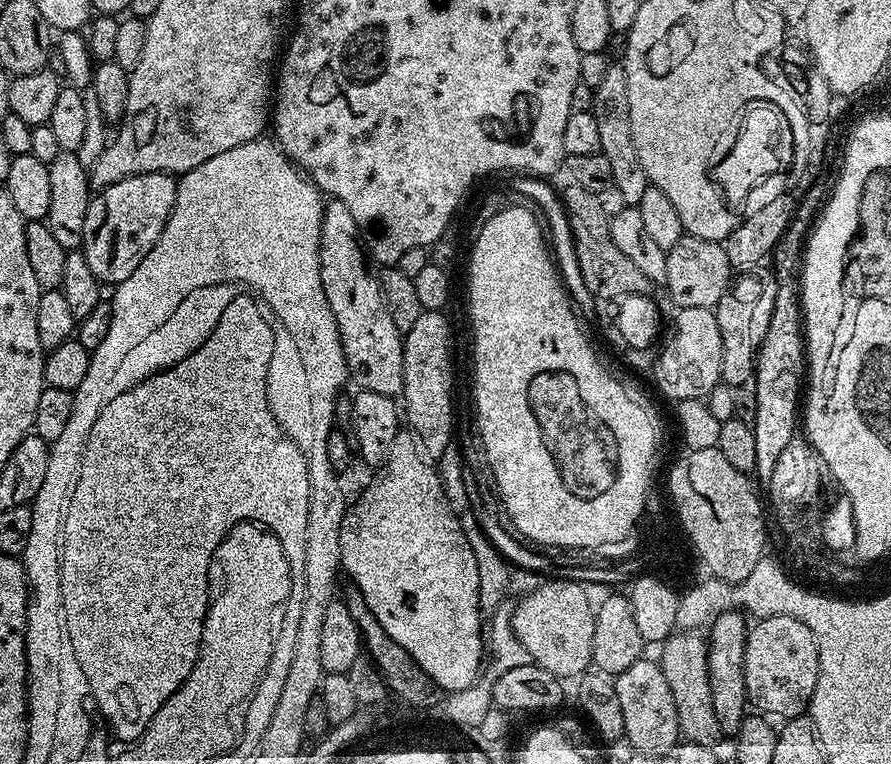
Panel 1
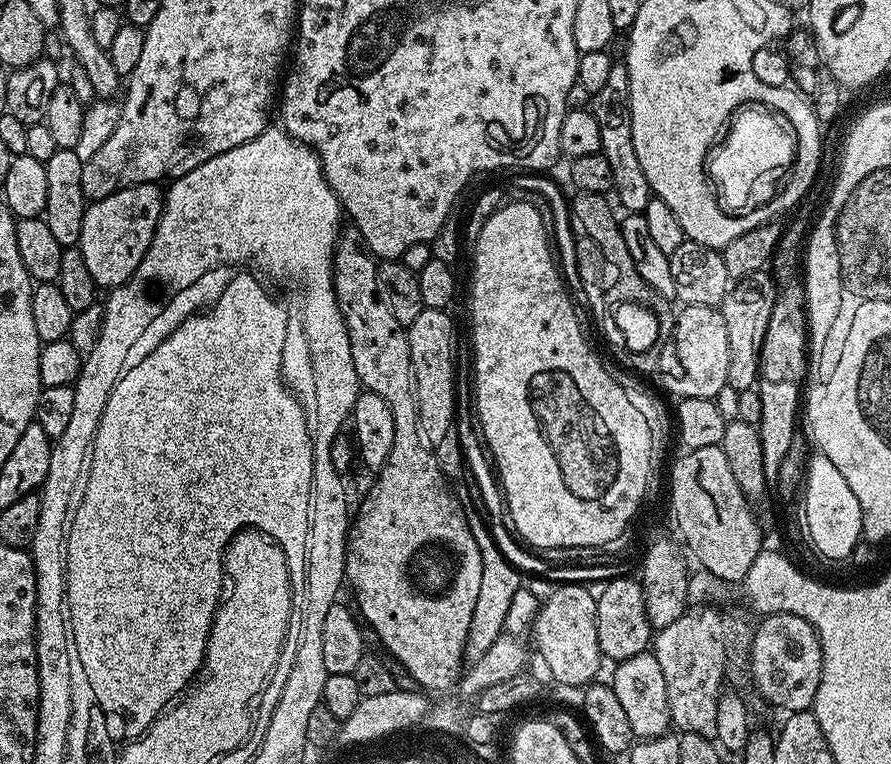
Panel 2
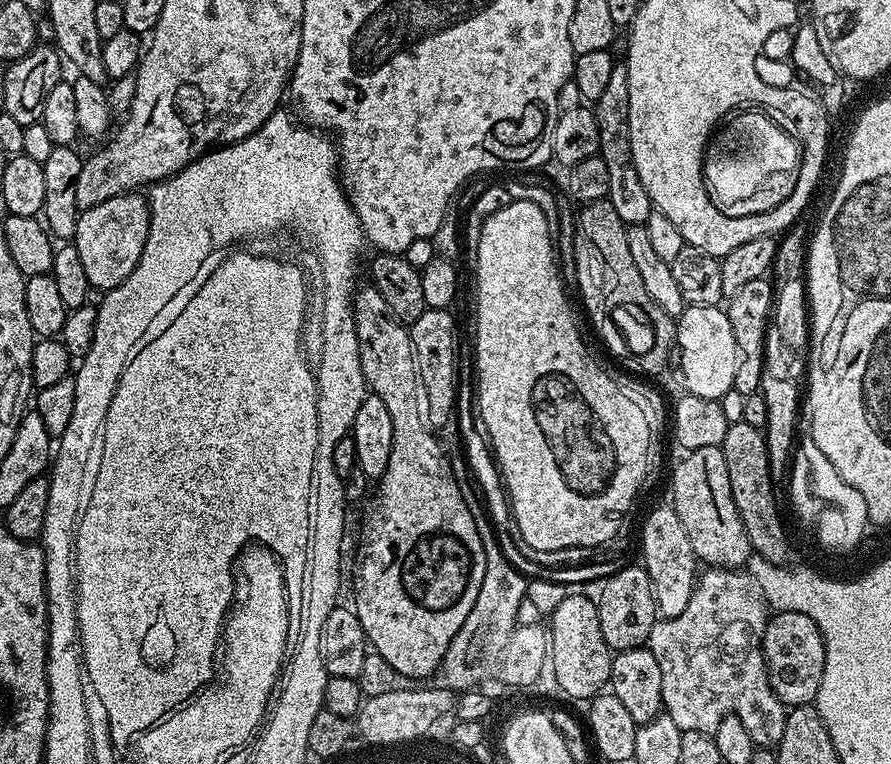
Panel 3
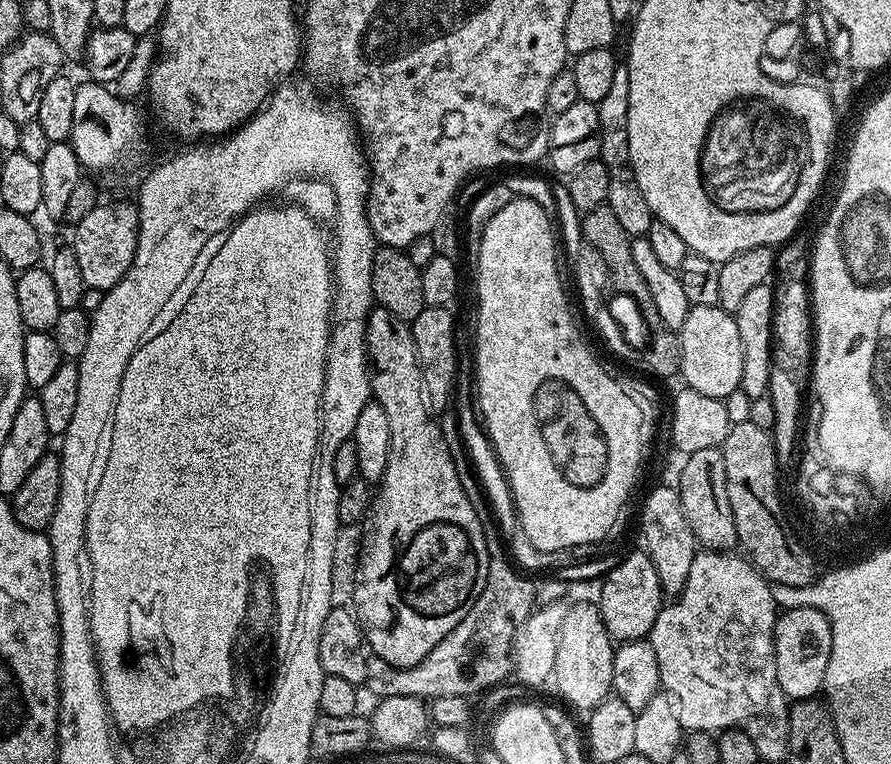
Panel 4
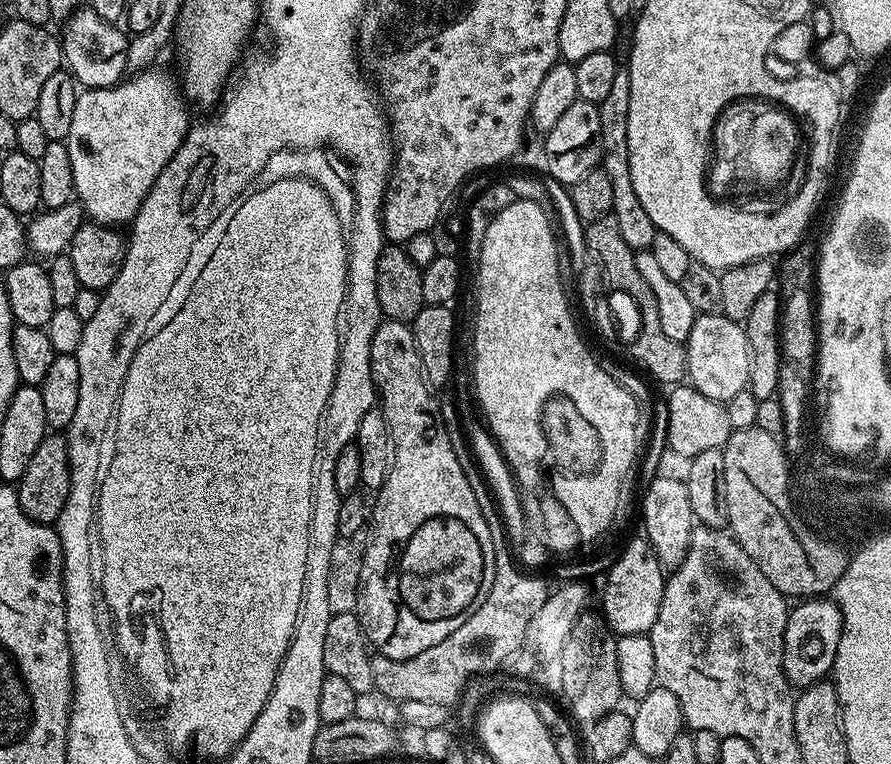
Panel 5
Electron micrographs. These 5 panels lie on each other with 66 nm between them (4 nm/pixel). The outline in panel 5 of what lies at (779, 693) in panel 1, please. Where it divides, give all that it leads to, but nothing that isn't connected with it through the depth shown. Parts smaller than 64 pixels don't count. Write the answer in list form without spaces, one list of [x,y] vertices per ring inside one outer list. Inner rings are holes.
[[[804,598],[791,609],[784,635],[784,673],[797,689],[809,688],[814,682],[825,679],[834,666],[838,642],[842,638],[842,614],[831,598]]]

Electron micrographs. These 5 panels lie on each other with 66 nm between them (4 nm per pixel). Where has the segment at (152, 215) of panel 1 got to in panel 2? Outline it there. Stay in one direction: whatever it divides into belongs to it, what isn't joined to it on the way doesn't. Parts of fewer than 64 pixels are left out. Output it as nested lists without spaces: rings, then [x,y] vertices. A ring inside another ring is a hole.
[[[159,183],[135,184],[129,188],[118,190],[101,200],[93,200],[85,207],[78,247],[82,258],[86,258],[86,266],[90,269],[90,278],[94,278],[94,282],[101,289],[117,288],[119,284],[124,284],[132,277],[134,270],[138,270],[138,262],[142,262],[146,250],[152,244],[153,238],[156,237],[156,227],[164,212],[164,197],[165,193]]]

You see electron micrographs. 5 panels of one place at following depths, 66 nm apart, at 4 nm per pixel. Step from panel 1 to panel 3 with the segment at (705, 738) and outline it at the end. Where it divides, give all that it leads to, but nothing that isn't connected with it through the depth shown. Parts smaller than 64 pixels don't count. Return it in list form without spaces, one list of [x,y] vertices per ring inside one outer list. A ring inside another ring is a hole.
[[[713,568],[699,573],[693,593],[690,594],[690,602],[686,605],[686,610],[677,617],[657,619],[656,625],[650,630],[646,647],[654,654],[658,666],[662,669],[662,698],[664,699],[663,711],[670,718],[674,718],[674,726],[678,726],[681,732],[686,730],[702,730],[703,732],[716,733],[722,718],[739,713],[740,707],[744,704],[744,696],[772,696],[772,687],[768,681],[768,671],[764,661],[764,652],[760,647],[764,641],[764,631],[770,619],[770,609],[764,601],[764,595],[755,580],[747,571],[734,568]]]

